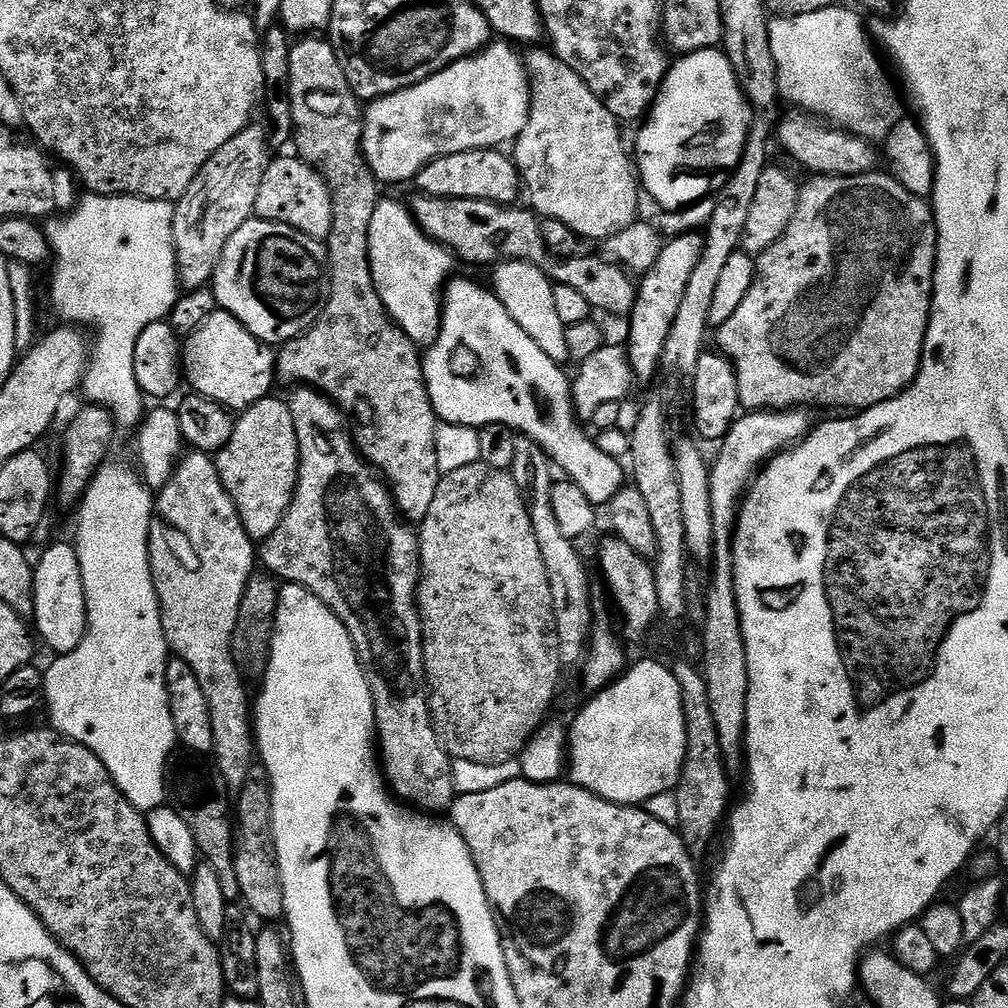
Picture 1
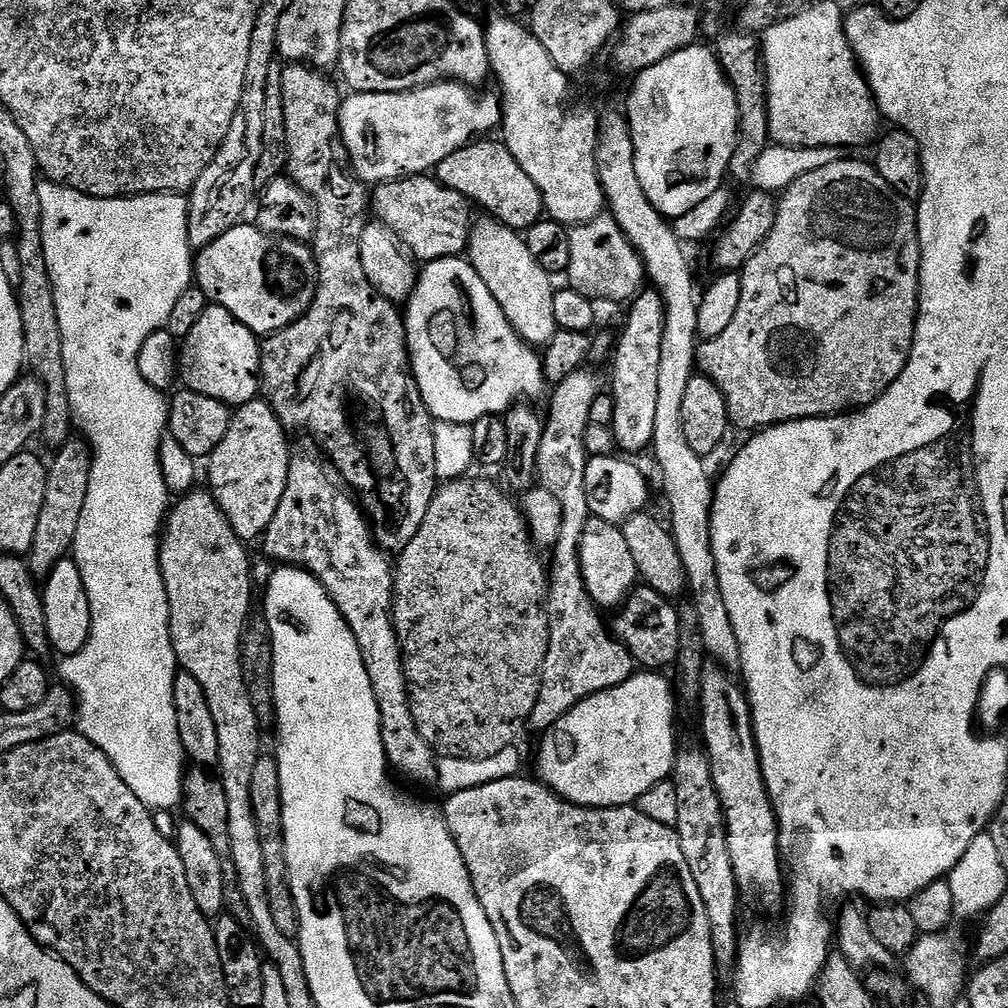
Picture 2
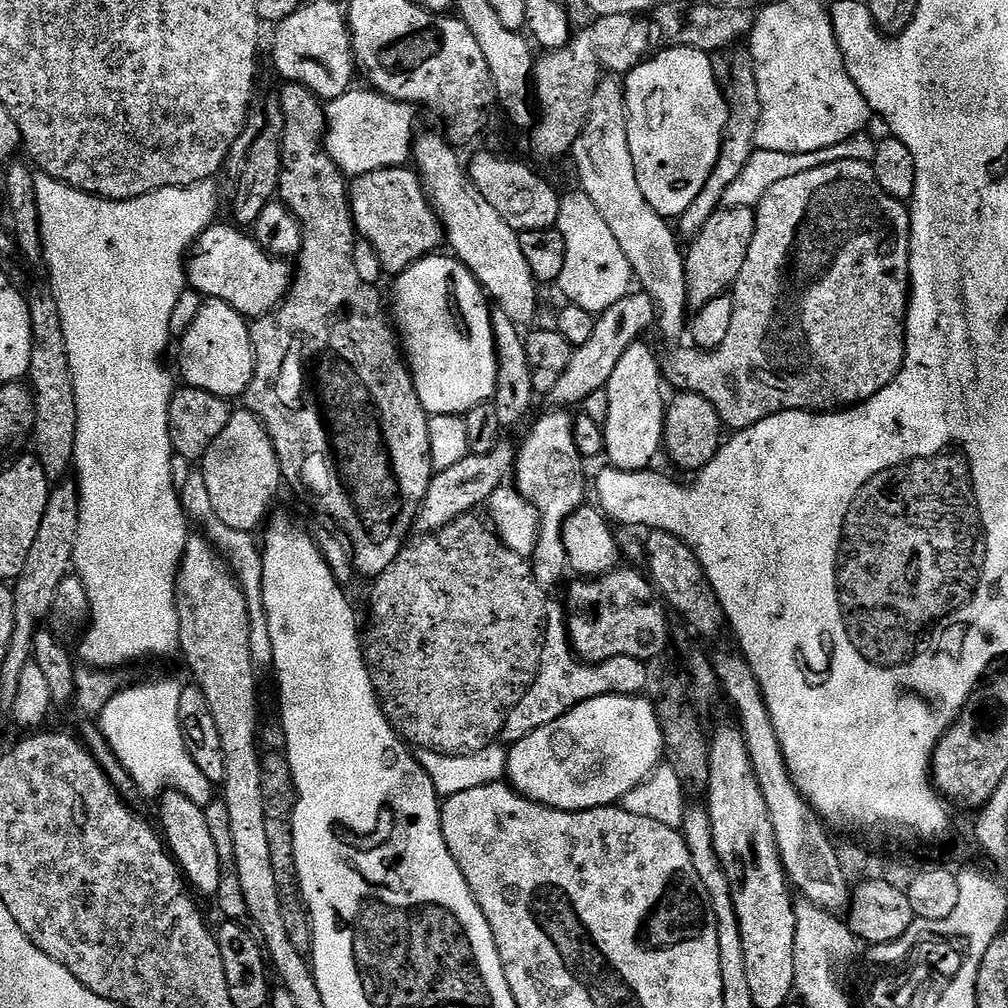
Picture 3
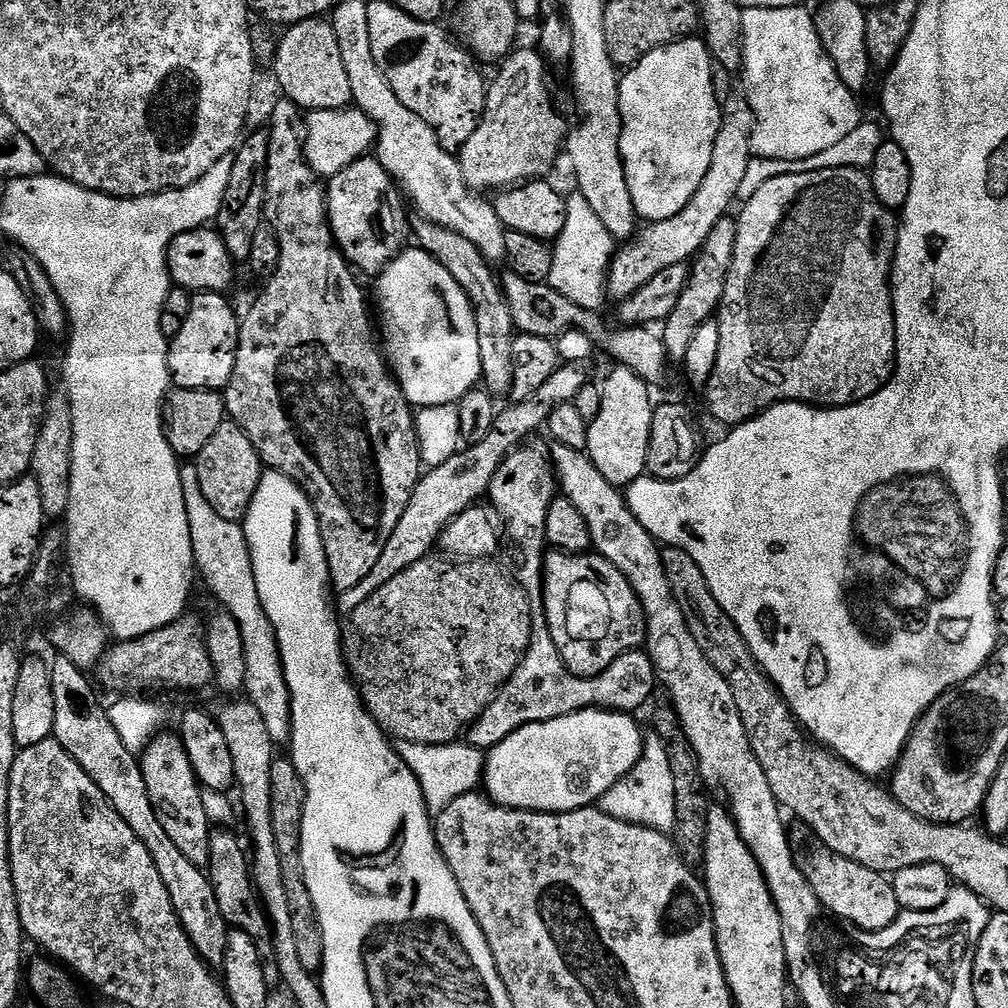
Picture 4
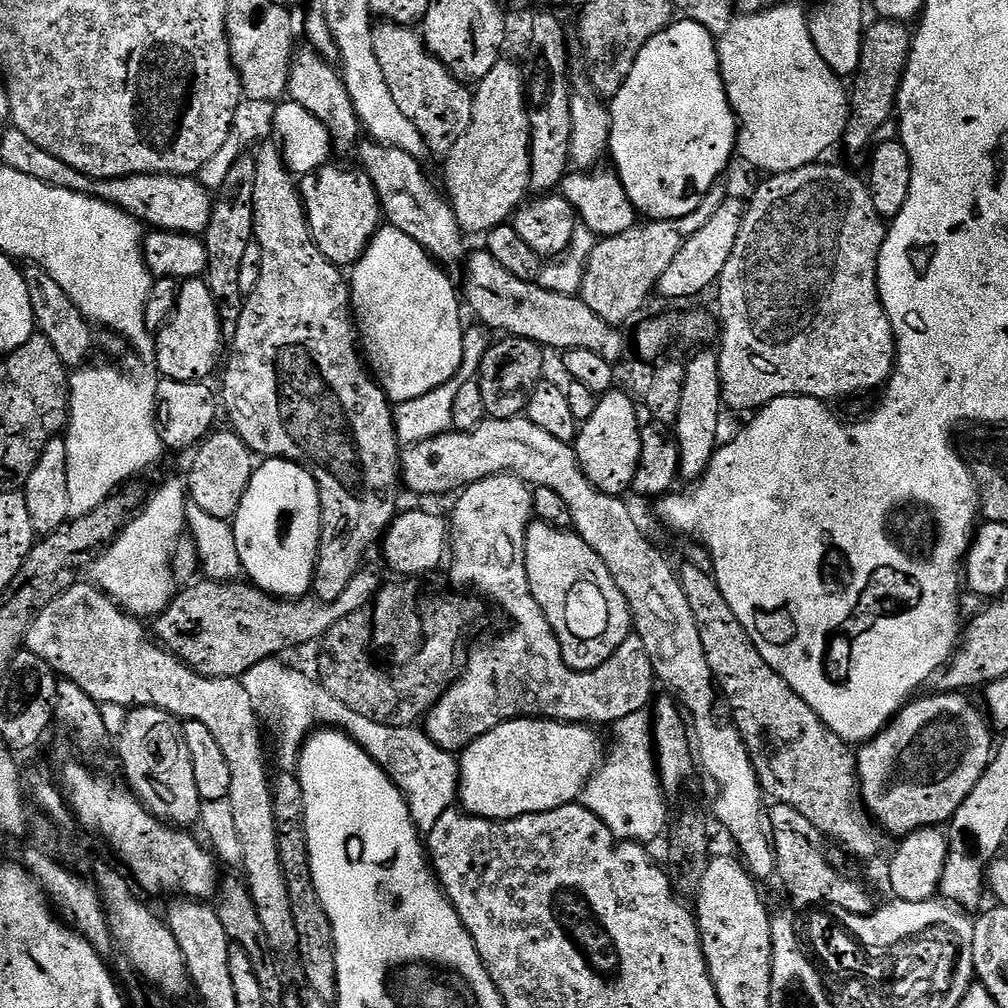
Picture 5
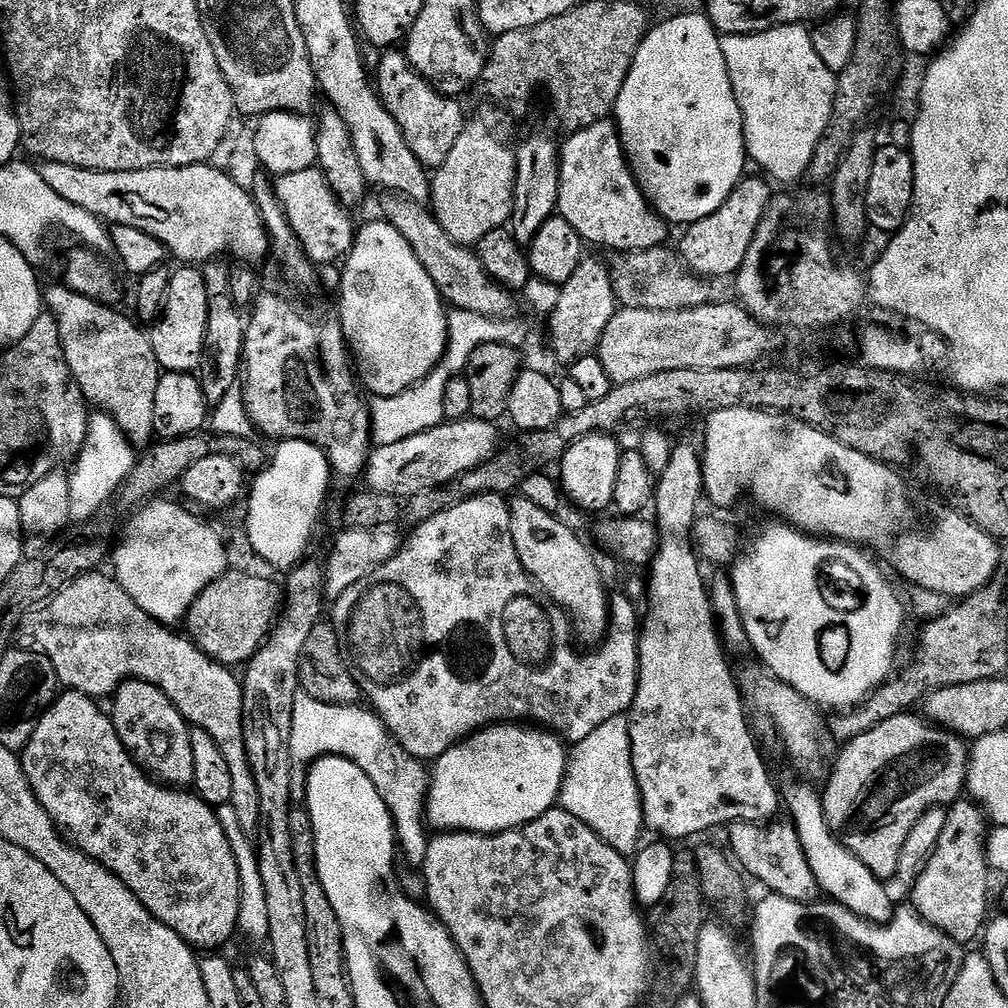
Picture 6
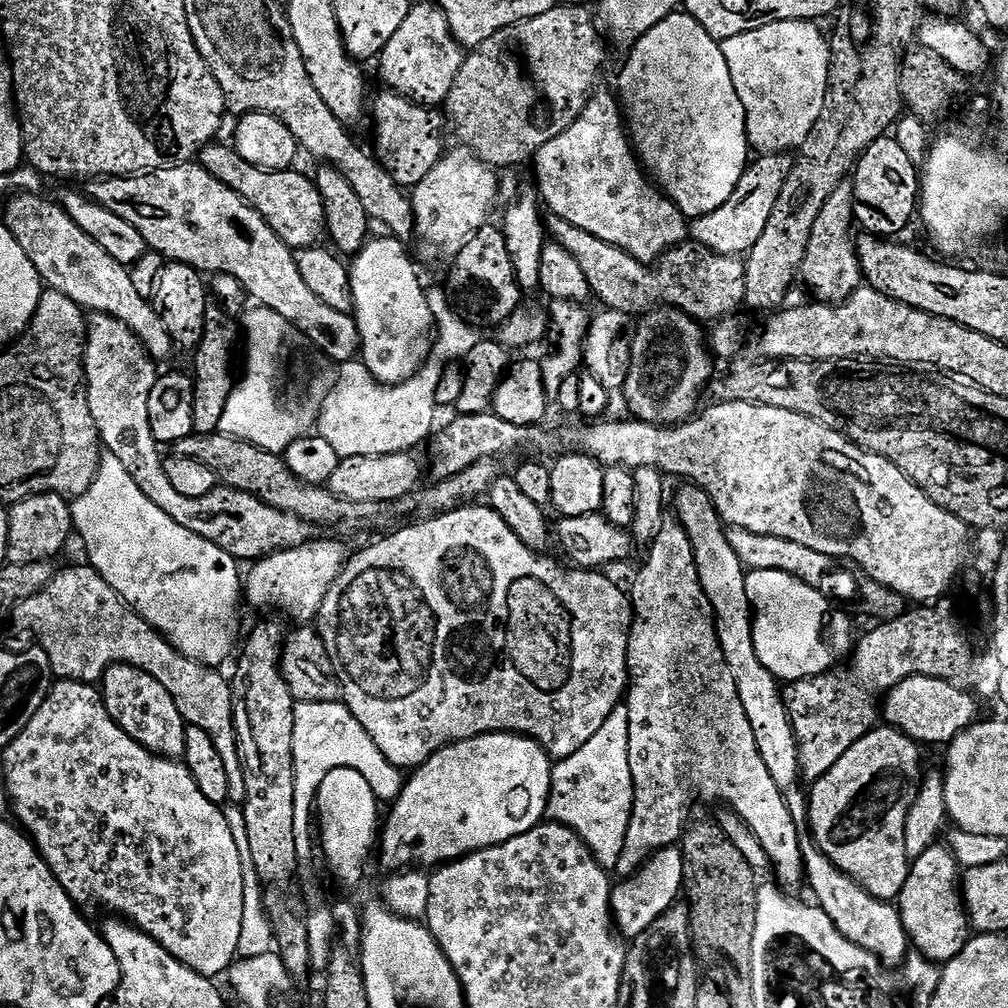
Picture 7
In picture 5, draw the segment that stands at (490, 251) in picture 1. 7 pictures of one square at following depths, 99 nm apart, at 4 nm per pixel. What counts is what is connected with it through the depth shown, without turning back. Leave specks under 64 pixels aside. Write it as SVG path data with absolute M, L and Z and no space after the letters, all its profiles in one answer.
M329 162L315 174L303 177L298 187L318 250L322 250L322 254L326 254L328 261L334 265L356 265L382 224L380 199L368 175L359 167L347 172L335 162Z

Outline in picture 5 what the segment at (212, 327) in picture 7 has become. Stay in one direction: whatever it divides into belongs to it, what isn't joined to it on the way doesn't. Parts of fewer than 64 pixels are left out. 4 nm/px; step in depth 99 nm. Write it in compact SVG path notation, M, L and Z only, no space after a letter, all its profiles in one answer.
M242 154L234 162L230 174L226 174L226 182L218 189L212 206L212 217L208 229L202 233L202 239L208 255L208 270L206 279L210 286L210 294L214 294L214 302L220 306L220 327L224 329L225 337L231 338L238 330L238 320L242 318L245 293L242 292L241 267L242 258L246 255L246 246L254 242L254 174L256 173L256 158L252 154Z

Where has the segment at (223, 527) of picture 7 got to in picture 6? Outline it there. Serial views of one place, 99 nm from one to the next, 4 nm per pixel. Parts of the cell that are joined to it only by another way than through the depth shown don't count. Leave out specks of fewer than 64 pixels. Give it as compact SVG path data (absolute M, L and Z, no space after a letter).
M56 282L49 292L47 289L42 300L47 311L56 317L58 334L62 338L62 350L66 354L66 366L70 366L70 374L82 390L84 399L93 409L105 412L120 427L122 434L133 446L140 450L147 449L156 436L154 393L158 390L158 382L162 375L160 363L154 354L151 335L145 329L143 332L139 328L141 325L131 315L123 316L118 309L107 308L99 299L78 294L60 282Z

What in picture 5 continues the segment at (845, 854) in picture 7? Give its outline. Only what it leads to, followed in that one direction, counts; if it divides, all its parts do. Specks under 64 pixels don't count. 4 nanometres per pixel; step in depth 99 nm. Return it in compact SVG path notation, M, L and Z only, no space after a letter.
M944 690L941 691L941 693L941 696L921 695L919 698L913 699L911 702L905 704L904 707L896 713L887 727L883 728L873 740L867 741L867 743L859 749L856 757L858 795L866 809L867 815L871 817L885 833L888 831L890 835L896 836L895 838L903 838L907 836L909 832L915 832L918 828L947 825L958 808L966 802L966 798L970 798L970 792L974 790L974 786L978 786L978 780L982 778L982 774L987 770L988 763L991 762L994 755L994 736L992 740L993 729L990 727L989 717L982 711L981 705L979 703L976 705L975 702L968 697L971 695L965 694L963 691L950 692Z

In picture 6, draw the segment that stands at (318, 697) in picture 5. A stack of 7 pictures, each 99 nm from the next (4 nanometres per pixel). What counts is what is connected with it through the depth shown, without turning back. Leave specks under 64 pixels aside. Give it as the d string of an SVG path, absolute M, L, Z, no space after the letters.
M307 694L297 695L290 734L290 754L293 763L292 790L296 794L305 791L306 769L320 757L344 756L347 760L354 761L368 775L370 782L374 782L374 790L378 790L382 802L386 802L396 830L397 845L408 847L414 855L407 858L407 864L416 870L424 866L424 855L430 839L430 832L426 827L430 772L425 761L411 756L392 737L392 731L375 712L364 706L327 704Z

